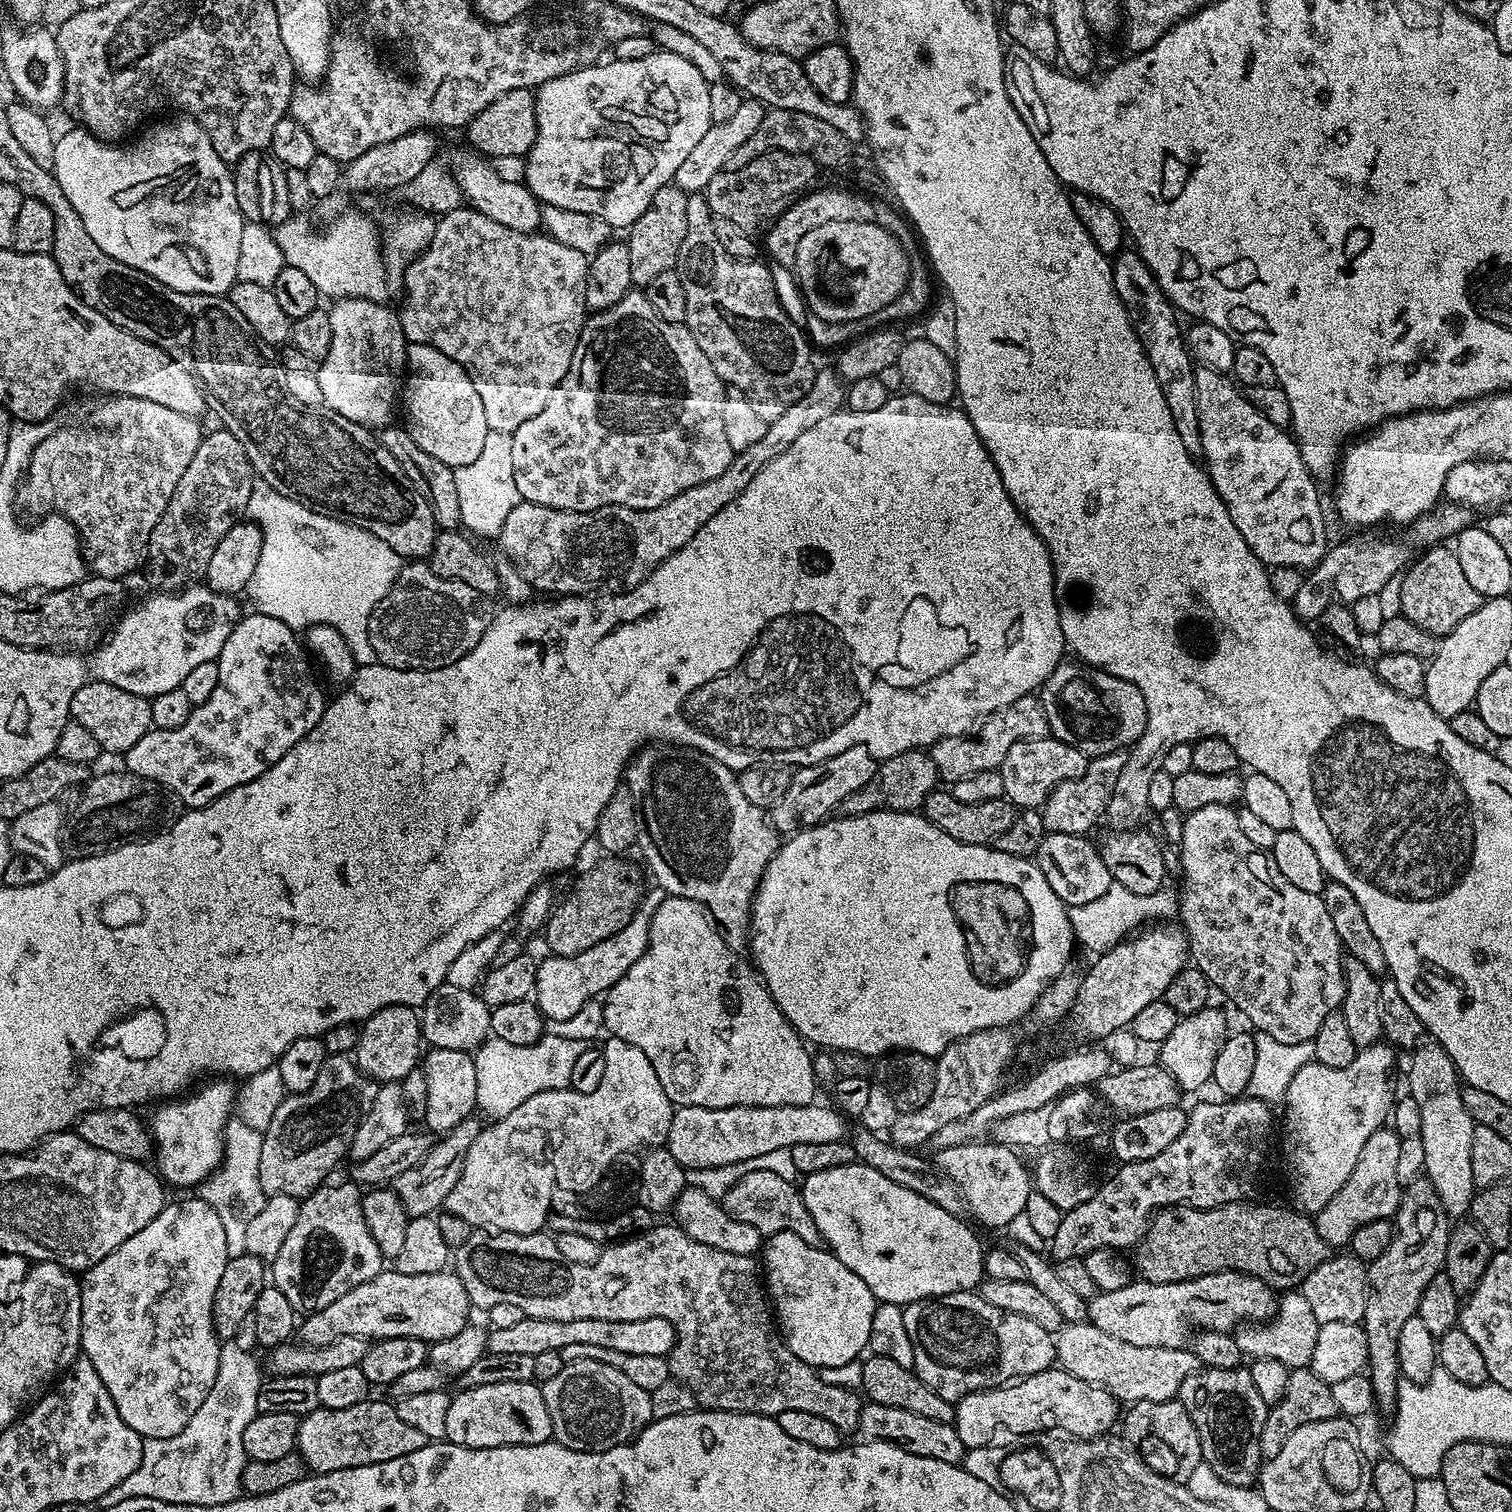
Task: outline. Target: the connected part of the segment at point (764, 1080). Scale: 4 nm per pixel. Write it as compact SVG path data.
M711 919L709 920L651 920L648 923L648 945L642 954L642 958L638 958L638 962L634 962L634 966L630 966L630 970L626 970L626 974L622 974L622 978L618 978L618 982L614 982L614 986L603 997L604 1005L604 1027L608 1036L617 1036L622 1038L622 1042L630 1042L630 1046L638 1046L638 1050L642 1050L642 1054L646 1054L646 1058L650 1058L650 1066L654 1066L654 1074L658 1074L658 1082L662 1082L662 1090L666 1090L666 1098L672 1100L673 1105L689 1108L690 1106L702 1106L703 1108L733 1108L734 1106L802 1106L803 1104L813 1103L817 1099L816 1096L816 1068L812 1065L812 1056L809 1045L794 1031L790 1021L784 1019L783 1014L778 1010L778 1006L774 1002L774 998L768 993L764 987L759 975L754 971L753 965L741 953L730 950L730 946L726 946L726 942L722 942L722 938L716 932L716 925Z

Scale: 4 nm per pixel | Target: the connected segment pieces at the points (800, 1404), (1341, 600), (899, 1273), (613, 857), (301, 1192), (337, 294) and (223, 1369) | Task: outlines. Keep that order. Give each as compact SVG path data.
M657 1223L646 1234L638 1234L629 1240L621 1240L607 1245L601 1251L598 1262L590 1266L574 1266L574 1262L566 1262L562 1254L558 1254L558 1246L551 1235L544 1236L543 1231L531 1232L530 1234L514 1234L513 1232L498 1232L490 1228L477 1228L462 1242L462 1246L454 1252L454 1271L456 1277L466 1286L469 1305L487 1310L498 1302L511 1302L524 1311L525 1317L537 1320L546 1318L554 1322L574 1322L578 1318L602 1318L610 1322L638 1322L646 1318L664 1318L670 1322L670 1326L676 1331L676 1341L666 1359L671 1379L677 1380L695 1398L701 1409L710 1412L741 1412L742 1414L758 1414L775 1418L782 1414L782 1410L803 1410L809 1414L818 1414L821 1418L827 1418L831 1424L838 1426L841 1434L855 1433L860 1426L860 1412L863 1410L865 1401L859 1391L842 1386L830 1386L830 1382L822 1382L819 1371L812 1368L806 1362L802 1362L784 1344L784 1337L780 1335L777 1325L774 1323L773 1313L770 1311L769 1301L766 1299L765 1289L762 1287L761 1277L758 1275L758 1264L753 1257L742 1254L730 1254L726 1250L718 1250L714 1246L706 1246L706 1242L698 1242L690 1238L682 1229L677 1228L675 1223Z
M1380 536L1333 543L1324 559L1301 579L1294 601L1296 615L1305 622L1316 622L1332 604L1352 606L1355 600L1379 596L1382 586L1397 579L1407 569L1413 556L1414 551L1406 541L1383 540Z
M857 1162L846 1166L834 1166L834 1170L818 1170L818 1174L803 1177L802 1195L810 1218L814 1218L814 1226L820 1231L821 1241L840 1259L842 1266L854 1270L854 1274L858 1274L858 1278L862 1278L862 1282L866 1282L866 1286L870 1286L872 1293L883 1303L903 1306L915 1300L927 1300L934 1296L945 1296L951 1292L971 1292L985 1279L982 1247L980 1248L979 1242L974 1237L968 1236L966 1229L960 1228L959 1217L949 1212L939 1211L934 1202L914 1194L914 1190L906 1190L906 1186L897 1186L896 1183L890 1182L890 1178L881 1180L877 1171L870 1166Z
M608 854L593 866L589 872L584 872L572 884L568 897L561 899L552 909L552 915L548 917L547 924L542 929L544 940L548 943L547 951L554 956L573 956L582 954L582 950L590 950L598 942L618 934L622 926L630 922L633 912L640 906L642 899L642 887L640 888L640 872L631 864L616 854Z
M351 1055L328 1056L324 1059L322 1070L318 1070L318 1082L305 1092L294 1092L285 1095L282 1106L274 1114L270 1126L263 1133L261 1162L258 1165L261 1188L267 1197L294 1196L303 1198L315 1192L329 1179L328 1176L340 1164L343 1156L349 1155L352 1136L360 1125L360 1117L366 1108L366 1092L364 1096L365 1077L356 1066Z
M350 212L330 223L322 233L314 233L306 226L291 223L290 246L284 251L285 263L294 269L303 270L314 282L317 293L329 300L362 297L376 303L389 299L386 287L386 270L383 268L381 235L375 221L362 214Z
M228 1342L221 1347L220 1357L218 1358L218 1378L214 1378L214 1386L210 1386L210 1394L206 1394L206 1402L202 1402L202 1406L198 1406L198 1410L194 1414L194 1418L190 1418L190 1422L181 1432L174 1434L174 1438L158 1438L157 1440L144 1440L144 1449L142 1450L142 1462L138 1462L138 1470L134 1470L134 1474L130 1474L130 1478L125 1478L122 1482L118 1482L118 1486L114 1486L114 1490L109 1490L106 1494L102 1494L102 1498L98 1501L101 1509L108 1509L118 1502L126 1502L130 1498L158 1498L167 1504L193 1504L194 1506L218 1506L225 1504L231 1500L239 1500L242 1495L244 1483L242 1482L242 1474L244 1468L249 1462L246 1450L242 1446L242 1434L246 1434L246 1426L250 1426L252 1419L258 1414L256 1407L258 1406L258 1390L262 1383L262 1375L260 1376L260 1368L262 1372L262 1364L255 1360L252 1352L242 1350L242 1346L238 1346L235 1342Z

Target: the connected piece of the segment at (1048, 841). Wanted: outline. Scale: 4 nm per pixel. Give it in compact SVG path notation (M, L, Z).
M1048 832L1041 836L1040 845L1036 847L1034 862L1046 874L1046 882L1050 882L1050 890L1058 894L1065 906L1094 902L1094 898L1102 898L1106 890L1110 890L1113 878L1106 862L1102 862L1099 847L1088 841L1087 835L1075 836L1061 832Z

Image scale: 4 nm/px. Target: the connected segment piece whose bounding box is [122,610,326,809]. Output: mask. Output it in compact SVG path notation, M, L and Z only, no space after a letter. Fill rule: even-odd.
M259 610L253 612L253 616L248 616L248 614L241 615L240 621L234 626L234 630L230 630L230 638L226 638L226 646L222 646L220 655L216 660L216 665L218 666L218 686L214 686L214 694L210 694L210 698L206 698L206 702L195 705L190 718L186 718L186 722L182 722L182 726L178 726L174 730L152 728L145 736L138 738L138 742L134 742L132 749L129 752L123 753L122 756L125 766L128 767L125 769L129 773L142 776L145 780L153 780L163 784L180 801L181 805L187 806L189 809L204 808L211 800L217 800L222 794L226 794L246 782L258 778L264 773L264 769L268 765L278 762L278 758L282 758L287 754L319 722L326 707L324 692L320 689L320 684L316 681L315 674L312 673L313 661L310 659L305 645L301 641L301 645L296 641L297 633L286 622L282 622L278 618L268 616L265 612Z

